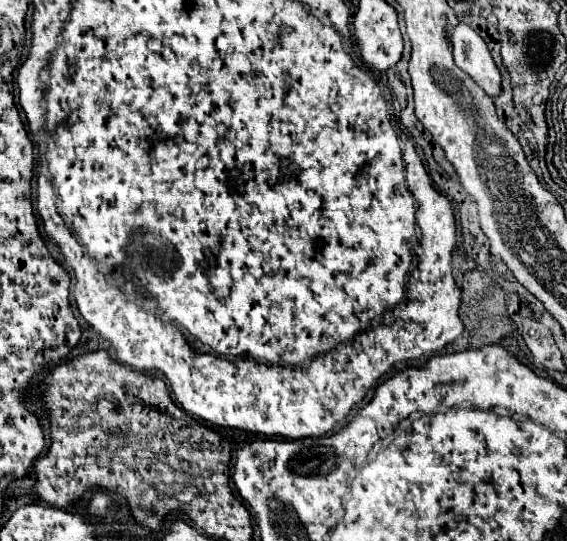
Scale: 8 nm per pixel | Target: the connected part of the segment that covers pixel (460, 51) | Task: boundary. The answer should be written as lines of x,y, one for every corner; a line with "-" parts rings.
465,23
457,25
451,33
455,65
465,71
489,95
501,93
501,73
485,45
485,41

